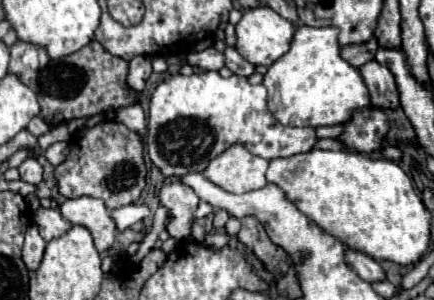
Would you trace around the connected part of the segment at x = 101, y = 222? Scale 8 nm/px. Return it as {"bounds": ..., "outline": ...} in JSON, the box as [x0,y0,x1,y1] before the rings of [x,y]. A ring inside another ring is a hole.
{"bounds":[59,197,117,251],"outline":[[[95,197],[67,199],[65,203],[61,203],[59,211],[63,219],[67,219],[71,225],[83,225],[89,229],[97,251],[111,249],[117,235],[117,227],[101,199]]]}

